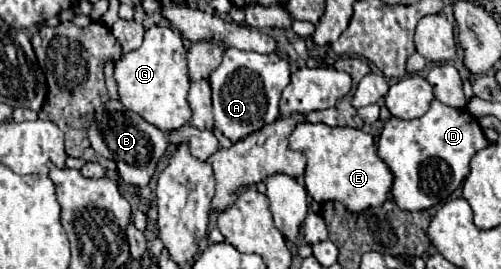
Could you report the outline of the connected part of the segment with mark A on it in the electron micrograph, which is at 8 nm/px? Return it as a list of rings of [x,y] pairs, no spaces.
[[[226,49],[220,67],[210,75],[214,123],[216,129],[232,143],[256,133],[268,123],[278,119],[278,103],[284,87],[290,83],[288,61],[276,53],[260,55],[254,51]]]

